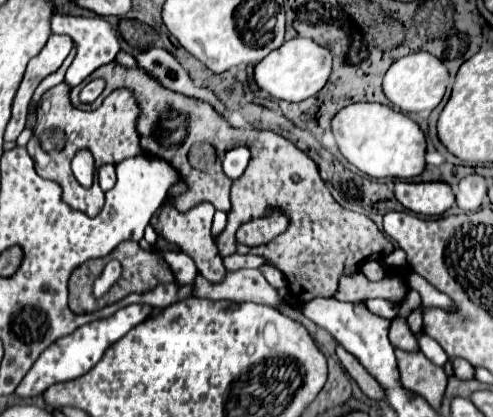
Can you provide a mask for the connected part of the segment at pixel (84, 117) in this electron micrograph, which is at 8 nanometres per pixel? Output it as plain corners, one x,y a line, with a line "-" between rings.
59,83
43,93
39,107
37,107
37,125
33,129
33,137
27,143
27,151
35,161
35,171
43,179
55,181
61,187
61,199
75,211
81,211
89,217
95,217
101,213
105,203
105,193
99,189
81,187
71,171
71,159
77,151
87,149
91,151
95,160
95,167
103,163
117,165
119,161
127,157
137,157
137,153
143,153
139,147
139,137
135,129
135,117
137,117
137,103
133,101
133,93
127,89
121,89
121,101
103,101
103,107
97,111
79,111
71,105
69,99
69,85

